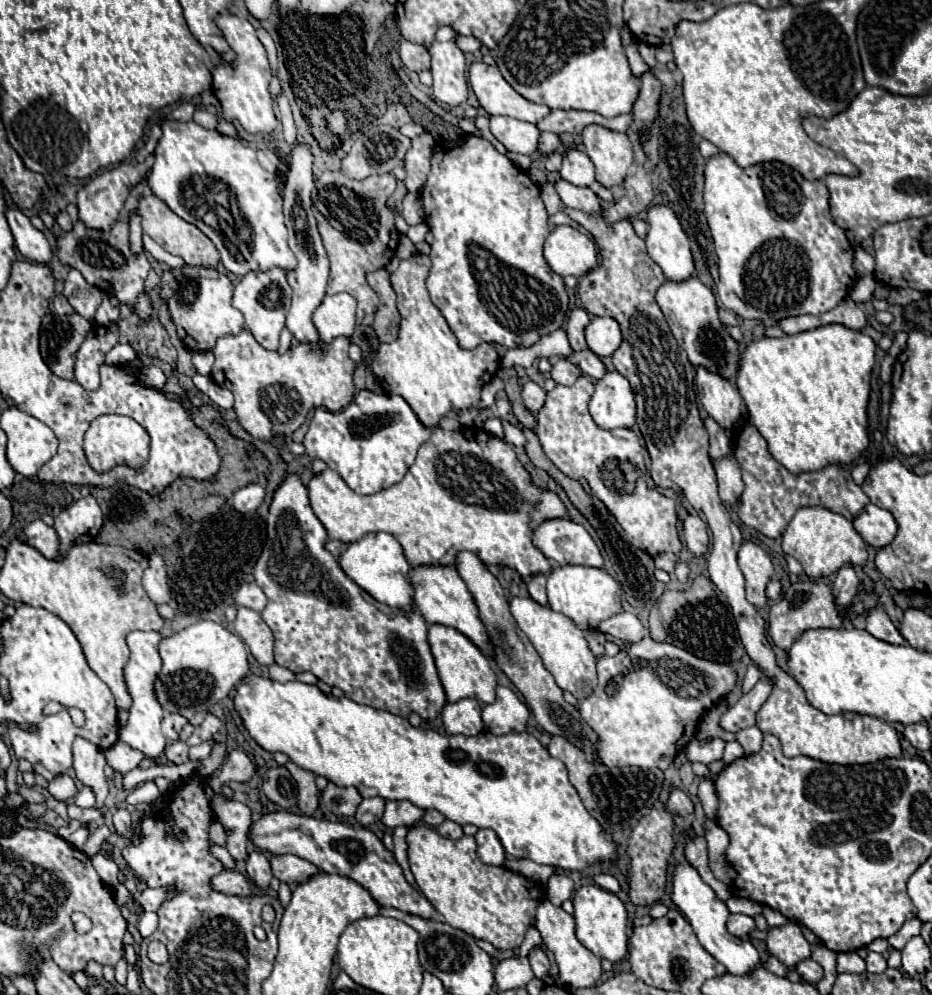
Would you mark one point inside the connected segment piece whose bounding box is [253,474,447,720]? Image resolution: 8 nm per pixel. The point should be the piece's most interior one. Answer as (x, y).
(322, 621)

